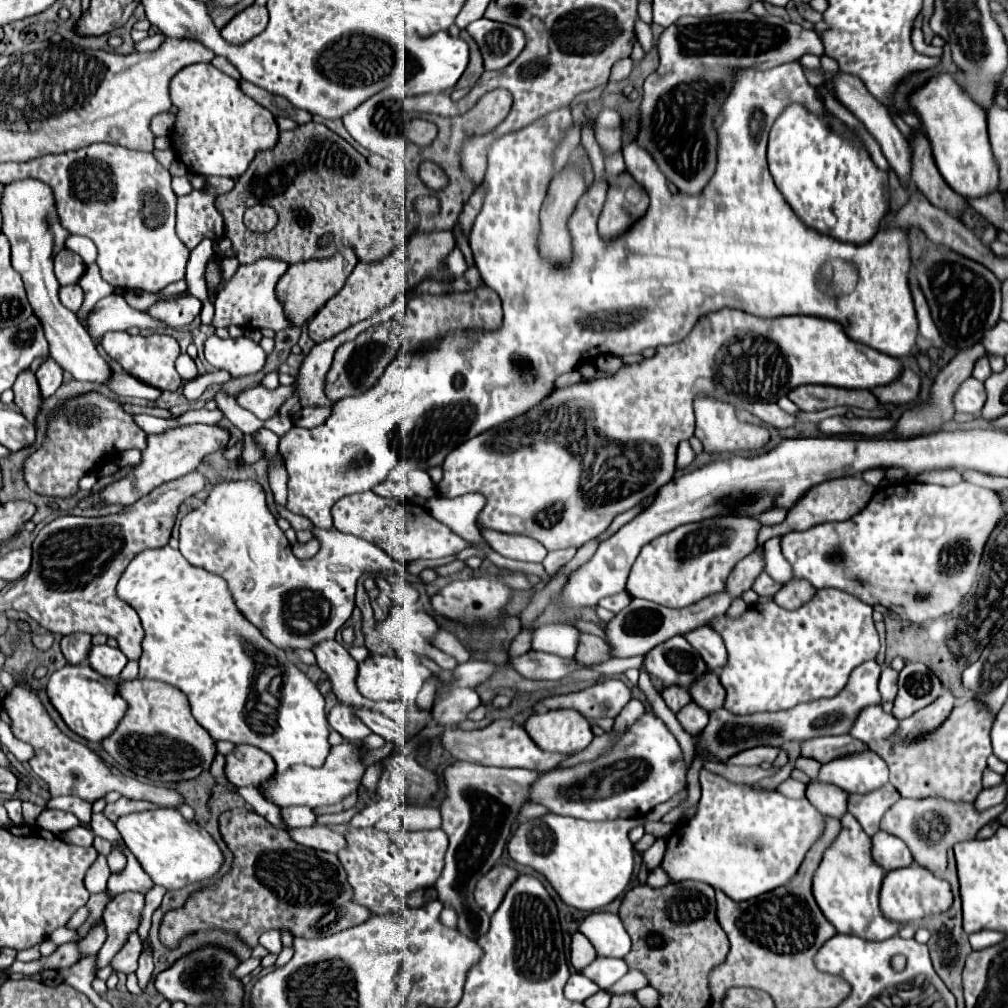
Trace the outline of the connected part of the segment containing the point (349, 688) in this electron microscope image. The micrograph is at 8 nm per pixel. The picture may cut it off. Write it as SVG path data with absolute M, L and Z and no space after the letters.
M335 639L331 641L321 641L313 649L317 657L317 665L327 673L331 679L333 691L339 701L357 705L357 707L367 707L367 709L377 709L385 715L389 715L389 705L387 703L373 703L365 699L355 685L355 673L357 673L357 661L339 645Z

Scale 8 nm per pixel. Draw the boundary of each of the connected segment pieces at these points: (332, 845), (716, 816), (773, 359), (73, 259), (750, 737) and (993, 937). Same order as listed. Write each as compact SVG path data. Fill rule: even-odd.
M319 825L293 829L291 837L305 847L313 847L313 849L319 849L319 851L329 851L329 853L337 853L337 851L347 847L347 839L343 835L333 833L331 829L319 827Z
M705 769L701 771L701 789L703 795L695 817L689 823L679 825L667 839L667 851L661 867L669 873L671 881L703 881L725 891L735 901L747 901L785 885L797 873L811 845L823 835L825 815L821 815L805 797L789 799L777 789L755 793L749 785L735 785Z
M719 309L715 313L707 313L703 315L693 331L679 343L673 343L671 349L657 349L655 357L641 361L639 365L625 365L615 377L605 377L605 379L597 379L585 385L571 385L565 389L557 389L551 397L547 397L543 403L539 403L535 409L531 409L529 413L511 419L495 429L489 429L485 433L481 433L479 437L473 437L469 441L465 441L463 445L459 445L459 449L451 451L443 463L443 479L437 485L437 491L445 497L451 495L463 495L463 493L481 493L487 503L481 509L481 513L477 515L477 523L483 529L493 529L493 531L503 531L503 533L515 533L515 535L527 535L537 539L539 543L543 543L543 547L547 551L557 551L557 549L569 549L569 547L581 547L585 541L599 537L609 525L611 521L635 507L637 503L641 503L639 499L647 499L651 495L657 493L657 489L661 485L665 485L667 481L673 479L675 475L675 451L679 441L683 439L691 439L693 437L693 397L697 397L701 391L715 397L715 399L723 399L727 403L757 403L757 401L767 401L773 403L779 397L787 395L789 389L795 389L797 385L803 383L825 383L825 385L833 385L833 387L845 387L845 389L875 389L879 385L887 385L895 379L901 377L903 371L903 363L901 359L889 357L885 353L879 353L863 343L853 341L851 337L847 337L845 329L841 325L837 325L837 321L831 319L821 319L821 317L809 317L809 315L791 315L791 317L775 317L775 319L765 319L765 317L755 317L751 313L745 313L741 309Z
M63 249L59 255L55 255L55 275L61 285L79 283L79 277L83 277L83 273L85 273L85 263L77 253Z
M871 659L863 665L859 665L851 677L845 689L831 699L819 699L811 703L797 705L789 711L777 711L777 713L753 713L753 715L733 715L727 709L717 709L711 713L711 723L707 729L703 729L699 743L703 749L715 757L717 761L725 763L729 757L735 753L741 753L743 749L759 747L759 745L771 745L771 747L781 747L787 741L807 741L813 737L823 737L823 735L843 735L849 733L857 713L867 707L867 705L877 705L881 701L879 691L877 691L877 681L879 681L881 665Z
M979 931L979 933L969 935L969 941L971 941L971 947L975 951L979 951L979 949L987 949L991 945L997 945L1005 937L1007 937L1007 933L1001 933L1001 931Z

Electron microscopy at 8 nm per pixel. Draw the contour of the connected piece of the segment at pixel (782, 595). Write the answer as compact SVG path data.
M791 579L789 583L785 583L781 587L779 593L775 593L773 601L785 609L795 609L795 607L801 607L803 603L807 603L807 599L811 599L813 593L815 593L815 589L807 581Z

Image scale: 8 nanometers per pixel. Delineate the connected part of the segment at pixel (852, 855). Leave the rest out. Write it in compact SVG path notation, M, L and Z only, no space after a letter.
M847 813L843 819L843 829L833 845L825 851L823 861L813 877L813 895L819 903L823 915L835 925L837 933L857 935L869 941L891 939L899 933L905 923L895 923L887 919L879 909L879 889L885 869L875 865L871 857L871 837L863 831L859 821Z

